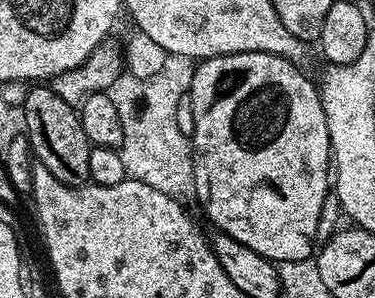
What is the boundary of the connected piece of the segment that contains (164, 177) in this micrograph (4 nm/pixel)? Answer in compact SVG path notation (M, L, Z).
M170 55L159 73L146 79L126 74L116 79L107 92L119 113L119 121L123 121L123 141L119 150L126 176L174 197L194 194L193 145L190 136L179 129L179 121L175 121L175 109L193 84L194 70L194 60Z

